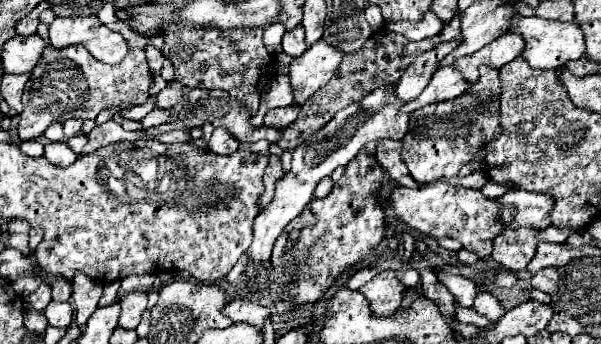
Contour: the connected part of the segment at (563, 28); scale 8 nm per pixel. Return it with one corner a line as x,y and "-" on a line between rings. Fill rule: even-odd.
513,16
509,20
509,34
517,34
523,38
525,48
521,52
521,58
527,60
531,68
559,68
569,60
577,60
585,56
585,44
583,34
579,32
577,24
571,22
559,22
559,20
545,20
545,18
525,18
525,16

